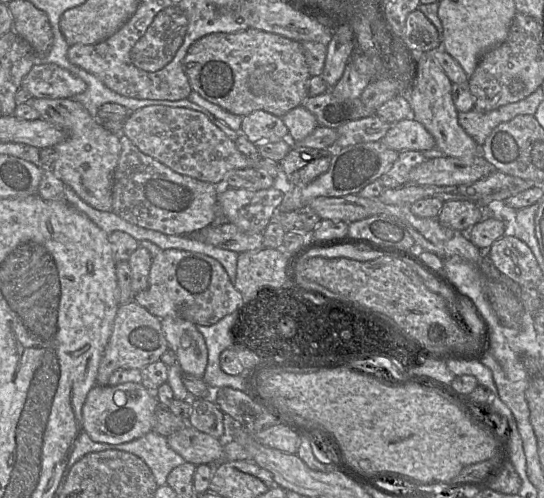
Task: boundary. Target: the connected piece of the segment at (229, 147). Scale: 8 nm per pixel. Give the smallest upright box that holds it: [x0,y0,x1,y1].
[123,105,280,185]

